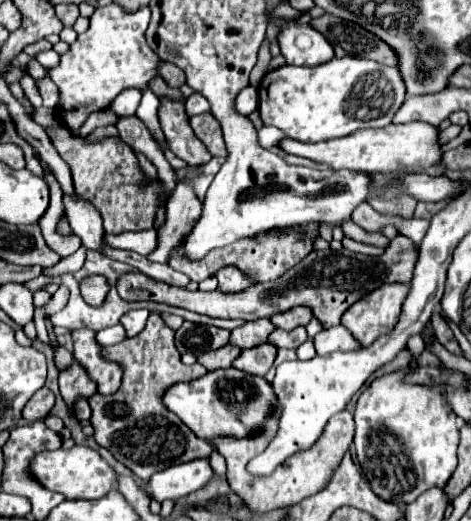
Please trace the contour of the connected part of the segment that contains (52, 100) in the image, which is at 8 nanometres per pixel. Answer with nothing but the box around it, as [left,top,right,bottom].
[38,78,60,108]

